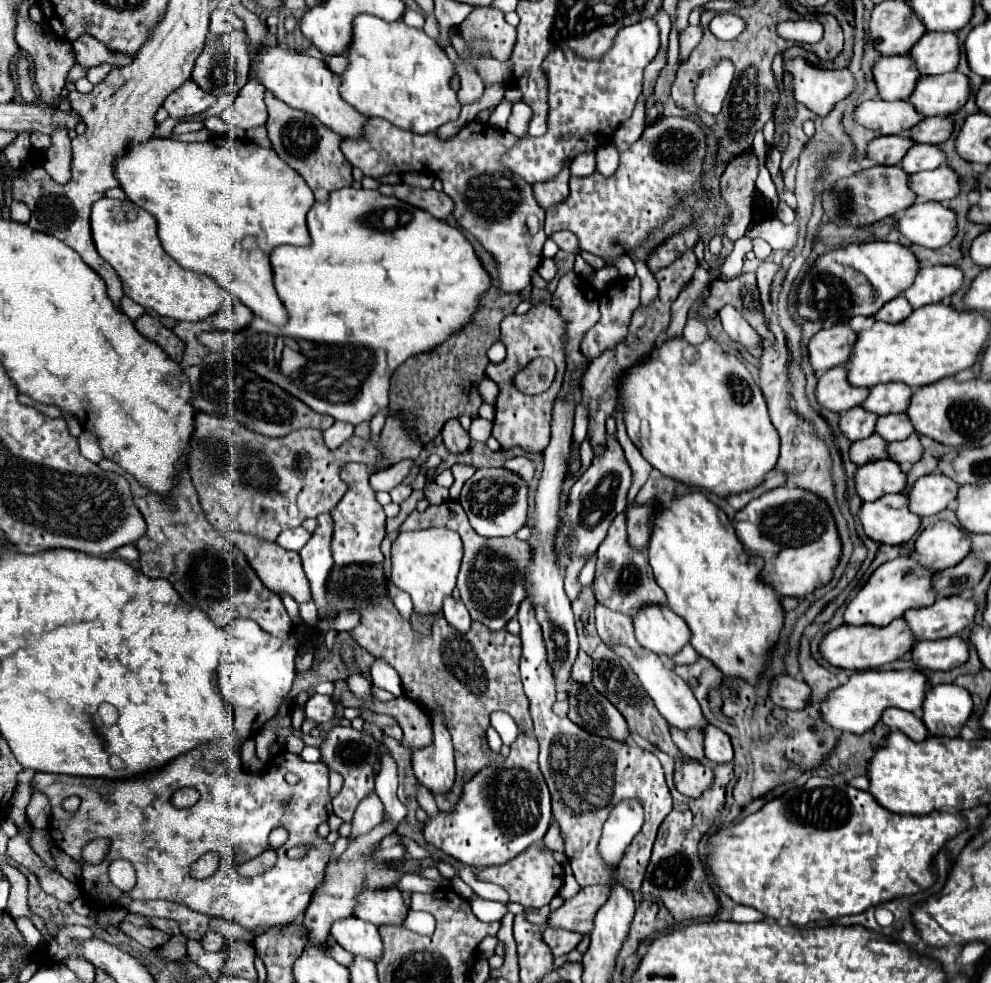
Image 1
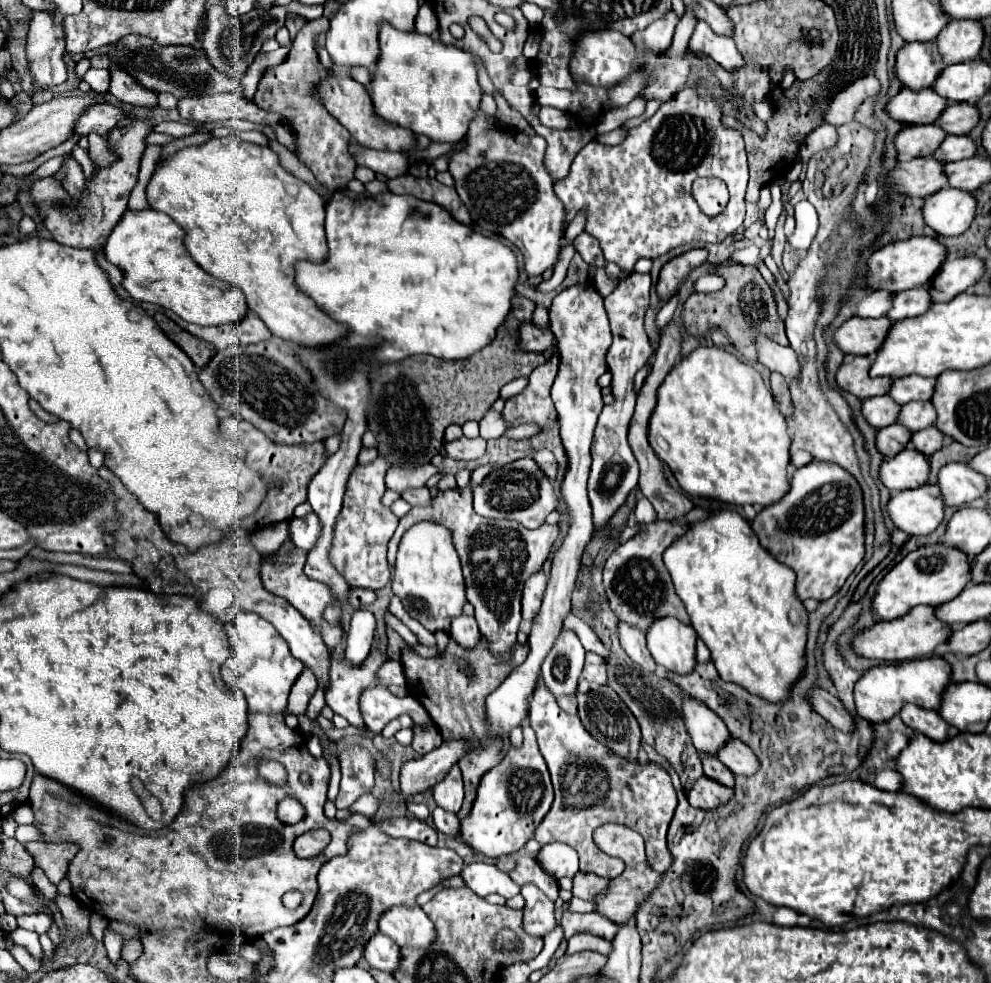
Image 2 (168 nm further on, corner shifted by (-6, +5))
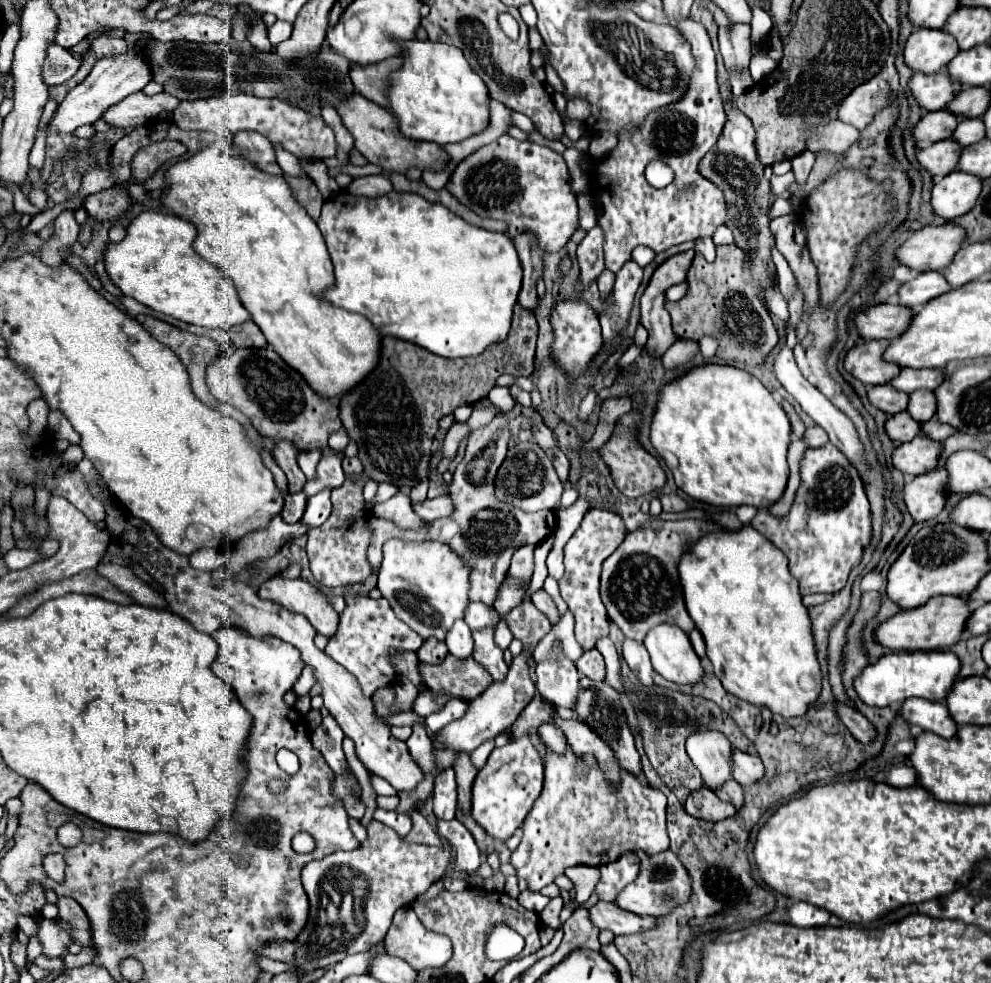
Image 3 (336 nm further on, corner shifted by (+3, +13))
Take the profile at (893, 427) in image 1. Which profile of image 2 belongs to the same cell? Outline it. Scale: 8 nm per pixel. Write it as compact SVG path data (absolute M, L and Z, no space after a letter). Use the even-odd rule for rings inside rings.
M909 402L901 406L901 414L897 418L897 422L907 426L911 432L929 428L935 424L935 420L937 420L937 414L931 402Z

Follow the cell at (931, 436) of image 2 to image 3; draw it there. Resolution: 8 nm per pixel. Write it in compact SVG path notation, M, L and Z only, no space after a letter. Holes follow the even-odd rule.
M934 416L934 418L930 418L928 422L922 422L922 424L920 424L920 436L926 436L926 438L936 440L936 442L946 440L952 432L954 432L954 430L952 430L952 426L948 426L948 424L940 422L936 416Z

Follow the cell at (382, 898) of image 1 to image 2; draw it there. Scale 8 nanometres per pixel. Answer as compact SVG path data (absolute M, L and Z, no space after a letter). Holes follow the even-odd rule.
M391 908L379 920L381 934L389 936L397 946L411 946L411 948L425 948L437 940L437 932L433 922L427 914L415 908Z

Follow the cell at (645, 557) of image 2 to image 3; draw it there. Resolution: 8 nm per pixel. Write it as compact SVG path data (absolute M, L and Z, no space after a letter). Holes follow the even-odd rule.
M698 518L666 522L656 520L642 530L626 534L624 542L604 560L600 578L602 602L608 610L610 620L620 626L626 638L636 638L642 642L644 634L662 622L676 624L684 632L690 632L694 628L694 622L684 606L680 580L676 576L676 562L694 540L714 530L720 530L720 526Z

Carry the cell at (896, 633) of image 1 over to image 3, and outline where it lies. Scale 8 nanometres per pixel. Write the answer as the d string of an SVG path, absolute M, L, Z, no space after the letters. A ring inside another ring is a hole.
M934 596L918 608L900 610L898 614L890 616L876 628L874 634L876 640L890 650L938 650L944 646L952 646L960 640L968 614L970 604L966 600L956 596Z

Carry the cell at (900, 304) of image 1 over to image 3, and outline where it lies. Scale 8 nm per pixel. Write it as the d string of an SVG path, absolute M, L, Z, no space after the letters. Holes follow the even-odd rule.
M924 272L900 286L898 304L908 306L912 310L920 310L920 306L924 306L928 300L948 290L950 286L944 282L944 276L940 272Z

